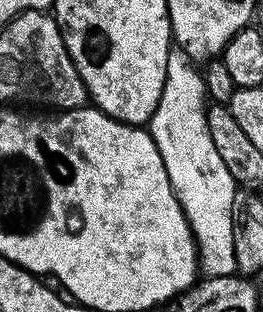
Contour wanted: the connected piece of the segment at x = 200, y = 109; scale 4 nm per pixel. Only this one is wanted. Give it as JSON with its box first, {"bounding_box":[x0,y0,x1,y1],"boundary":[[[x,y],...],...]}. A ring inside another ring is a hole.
{"bounding_box":[149,47,237,276],"boundary":[[[172,47],[167,55],[167,73],[165,86],[161,90],[161,102],[157,102],[157,110],[153,110],[149,131],[161,154],[161,162],[165,162],[165,174],[169,174],[171,189],[195,236],[202,275],[233,276],[236,270],[231,202],[237,185],[225,162],[221,162],[217,146],[213,146],[213,134],[209,134],[207,121],[207,86],[203,83],[203,72],[194,68],[193,61],[184,54],[182,48]]]}

